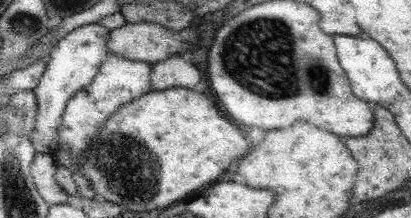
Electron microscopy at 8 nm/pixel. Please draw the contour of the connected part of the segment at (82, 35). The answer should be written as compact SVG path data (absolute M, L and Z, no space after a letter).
M98 23L79 26L57 40L48 52L44 73L33 89L36 97L36 116L34 128L28 138L37 154L52 154L50 146L55 144L58 122L65 110L65 105L78 90L90 84L91 79L98 73L100 63L108 54L106 50L108 38L110 38L110 30L102 28Z

